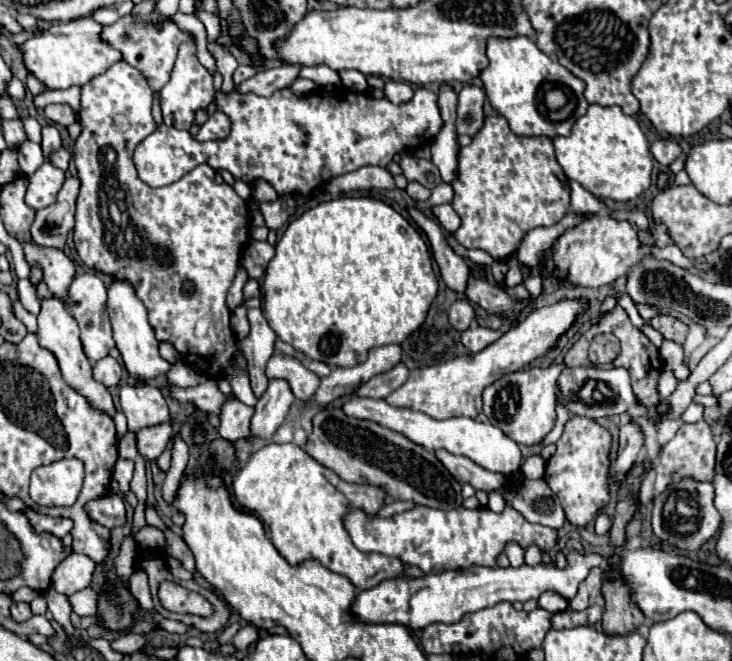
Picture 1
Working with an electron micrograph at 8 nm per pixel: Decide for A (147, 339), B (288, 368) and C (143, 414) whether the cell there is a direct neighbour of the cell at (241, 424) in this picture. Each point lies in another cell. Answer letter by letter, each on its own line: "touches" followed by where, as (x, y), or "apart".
A: apart
B: apart
C: apart

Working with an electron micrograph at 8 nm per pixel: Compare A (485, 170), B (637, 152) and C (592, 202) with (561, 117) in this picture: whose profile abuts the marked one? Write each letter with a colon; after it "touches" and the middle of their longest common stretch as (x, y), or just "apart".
A: touches (514, 132)
B: touches (572, 125)
C: apart

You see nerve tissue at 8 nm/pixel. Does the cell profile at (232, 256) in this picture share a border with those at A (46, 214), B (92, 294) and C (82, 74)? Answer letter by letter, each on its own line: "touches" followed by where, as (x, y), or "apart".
A: touches (76, 200)
B: touches (97, 273)
C: touches (101, 73)

